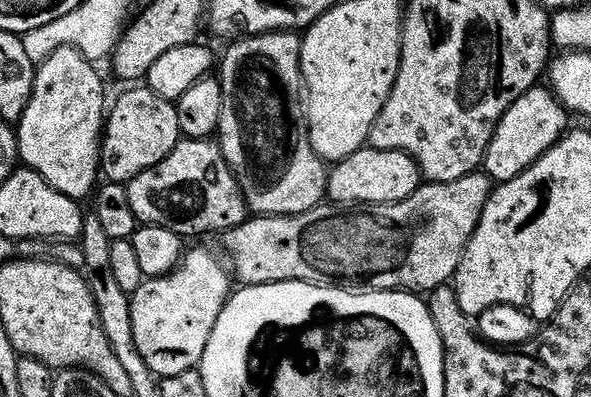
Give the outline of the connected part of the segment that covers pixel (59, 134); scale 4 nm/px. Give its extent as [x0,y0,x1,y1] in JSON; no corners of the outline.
[17,48,105,201]

